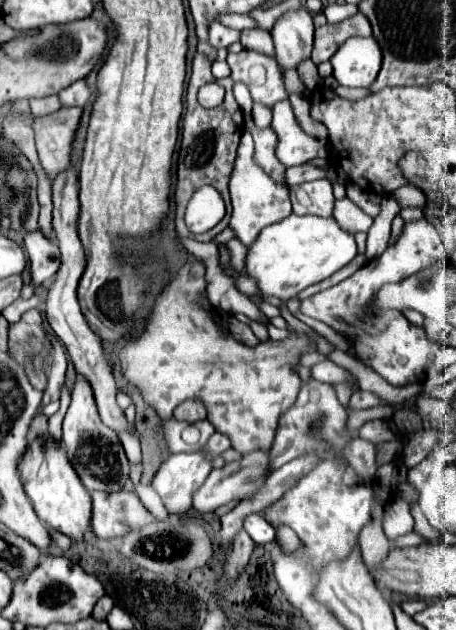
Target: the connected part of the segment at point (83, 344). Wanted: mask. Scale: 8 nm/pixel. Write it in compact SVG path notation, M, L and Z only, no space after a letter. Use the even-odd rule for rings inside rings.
M69 166L67 170L59 172L51 184L53 190L53 232L55 238L59 242L59 250L61 250L61 266L57 270L57 274L53 276L53 282L47 288L47 322L53 328L53 332L57 334L57 338L63 342L63 346L67 348L67 354L75 366L75 370L79 374L83 374L89 384L93 386L95 392L95 400L97 400L97 408L99 408L99 416L103 420L105 426L113 428L115 432L129 432L131 426L125 418L125 412L119 408L115 396L117 396L117 384L115 384L115 374L111 364L107 362L105 350L101 346L101 338L91 330L91 326L87 324L85 316L81 316L81 308L79 308L79 300L77 300L77 286L79 280L83 276L85 270L85 252L79 240L79 232L77 232L77 220L79 220L79 182L77 182L79 172Z

